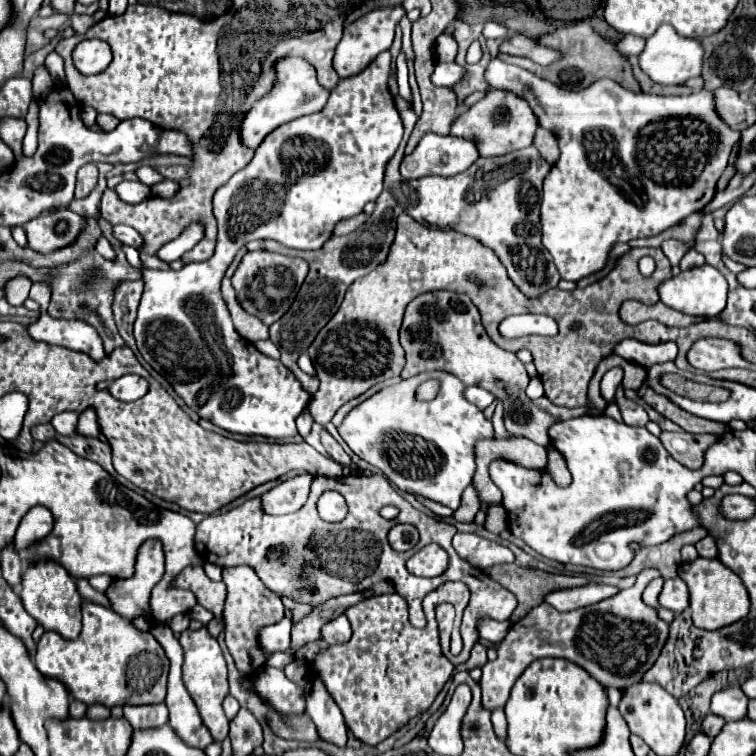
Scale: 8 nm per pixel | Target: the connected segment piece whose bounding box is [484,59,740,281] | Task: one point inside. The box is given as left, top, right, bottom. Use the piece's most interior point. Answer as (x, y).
(594, 196)

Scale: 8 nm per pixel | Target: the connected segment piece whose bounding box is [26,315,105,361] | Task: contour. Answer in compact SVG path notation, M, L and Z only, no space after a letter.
M40 315L38 321L26 325L26 331L34 341L84 351L96 361L105 356L100 335L96 335L88 323L80 323L80 319L52 319L48 315Z

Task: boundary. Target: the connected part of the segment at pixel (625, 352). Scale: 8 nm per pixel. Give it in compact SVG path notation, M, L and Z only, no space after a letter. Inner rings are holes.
M624 339L616 345L614 349L616 355L624 357L626 361L638 363L642 367L652 367L656 363L666 363L666 361L674 361L678 347L676 343L658 343L658 345L648 345L636 339Z

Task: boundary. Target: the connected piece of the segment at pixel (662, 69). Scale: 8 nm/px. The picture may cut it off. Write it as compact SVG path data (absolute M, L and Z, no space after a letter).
M662 25L656 29L656 33L652 37L646 39L646 47L644 51L638 55L640 67L642 71L660 85L682 85L686 79L690 77L698 77L700 69L702 69L702 45L696 39L688 39L688 37L680 37L672 27Z

